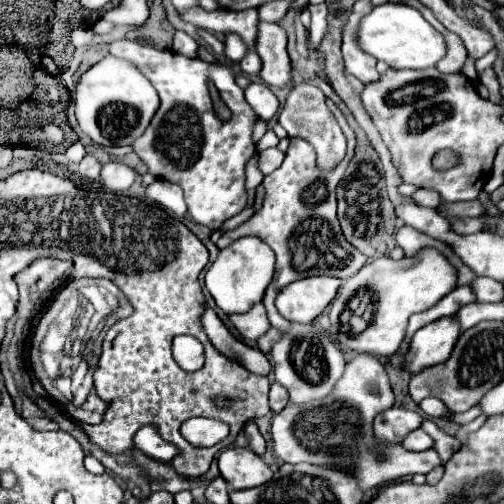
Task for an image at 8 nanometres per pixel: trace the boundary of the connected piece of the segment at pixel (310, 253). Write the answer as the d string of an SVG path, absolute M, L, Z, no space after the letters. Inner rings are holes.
M326 100L330 112L336 116L342 132L348 138L348 152L344 156L344 160L332 168L332 170L320 170L316 166L316 152L314 146L302 138L290 138L290 146L286 152L286 160L282 162L282 166L264 176L262 186L266 188L266 200L264 206L252 214L252 218L248 218L244 224L240 224L238 228L224 232L222 238L216 242L218 248L226 248L228 244L232 244L234 240L242 238L242 236L258 236L262 238L276 254L276 274L274 280L270 282L266 296L264 296L264 306L268 310L268 320L272 326L276 326L278 330L286 332L286 324L288 320L284 320L276 306L274 306L274 298L276 294L288 286L294 280L300 278L308 278L314 274L326 274L326 276L336 276L336 278L350 278L354 276L354 272L358 272L358 268L362 268L368 258L366 254L362 254L358 248L354 248L342 234L338 216L336 216L336 186L340 182L340 178L344 176L346 164L352 160L354 156L354 132L350 130L350 126L346 124L344 114L338 110L338 106L332 100Z

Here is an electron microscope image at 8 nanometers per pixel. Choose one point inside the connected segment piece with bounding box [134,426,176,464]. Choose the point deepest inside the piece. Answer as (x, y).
(147, 440)

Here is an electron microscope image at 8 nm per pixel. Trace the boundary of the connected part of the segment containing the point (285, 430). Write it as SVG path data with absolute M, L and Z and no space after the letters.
M358 354L346 364L346 370L330 396L304 404L288 404L274 416L270 430L274 438L274 452L282 462L288 464L306 462L340 468L356 478L362 492L380 488L386 482L398 480L402 476L428 474L436 466L444 464L434 448L412 452L402 444L382 444L374 436L376 414L392 408L394 400L396 396L392 392L384 364L372 354Z

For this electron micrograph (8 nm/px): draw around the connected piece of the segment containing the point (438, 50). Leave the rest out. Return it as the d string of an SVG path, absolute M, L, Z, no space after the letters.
M386 2L382 6L374 6L370 14L366 14L356 32L356 44L362 52L370 54L376 60L386 62L390 68L428 68L436 66L436 62L444 56L446 46L438 30L434 30L424 16L410 6Z

